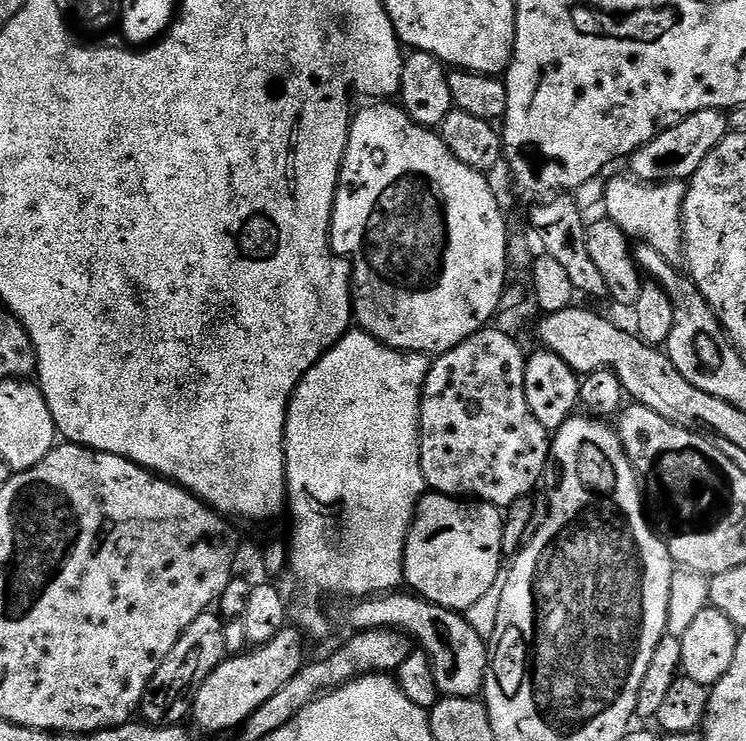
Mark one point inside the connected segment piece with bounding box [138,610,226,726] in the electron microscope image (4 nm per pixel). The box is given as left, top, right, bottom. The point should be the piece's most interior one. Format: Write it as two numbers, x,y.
168,701

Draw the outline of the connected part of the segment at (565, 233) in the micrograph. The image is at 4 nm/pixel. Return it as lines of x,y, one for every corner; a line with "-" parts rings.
556,194
547,202
537,203
533,208
536,209
532,212
532,228
536,231
541,246
544,247
541,248
543,255
554,258
566,269
566,275
570,277
570,282
574,282
577,293
584,295
585,292
588,296
607,297
606,282
598,271
598,266
594,266
594,258
590,258
588,229
586,219
584,220
586,216
575,204
574,196

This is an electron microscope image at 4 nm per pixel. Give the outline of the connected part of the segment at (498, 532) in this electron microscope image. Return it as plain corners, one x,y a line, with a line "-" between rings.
429,491
420,499
412,518
412,528
408,531
408,541
404,543
404,584
412,587
409,589
415,595
431,604
449,608
452,612
463,613
468,610
464,608
474,607
492,587
497,587
501,579
500,559
505,559
506,556
505,519
505,513
492,504
465,502
455,496
443,496
440,492

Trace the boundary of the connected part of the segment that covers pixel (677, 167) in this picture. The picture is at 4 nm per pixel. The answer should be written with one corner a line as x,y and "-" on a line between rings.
707,108
698,110
682,122
667,128
662,134
655,136
650,142
646,142
639,150
633,152
630,157
632,163
631,175
639,181
647,184
666,183
668,180
689,181
693,174
706,162
710,150
722,142
722,138
727,136
730,125
723,111
718,108

